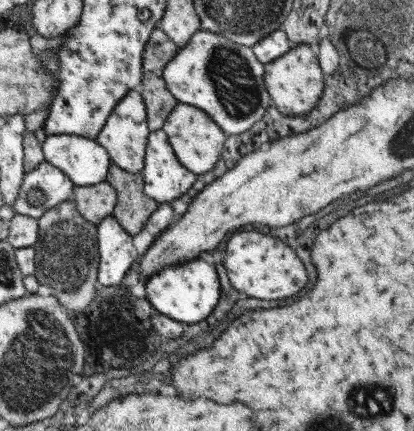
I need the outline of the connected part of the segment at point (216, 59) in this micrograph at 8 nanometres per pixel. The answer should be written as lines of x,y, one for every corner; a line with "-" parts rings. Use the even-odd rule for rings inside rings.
206,30
193,34
189,43
180,48
173,59
165,65
163,77
167,89
175,96
178,103
202,109
227,136
247,131
272,105
271,96
264,82
264,64
256,58
251,47
235,43
223,34

